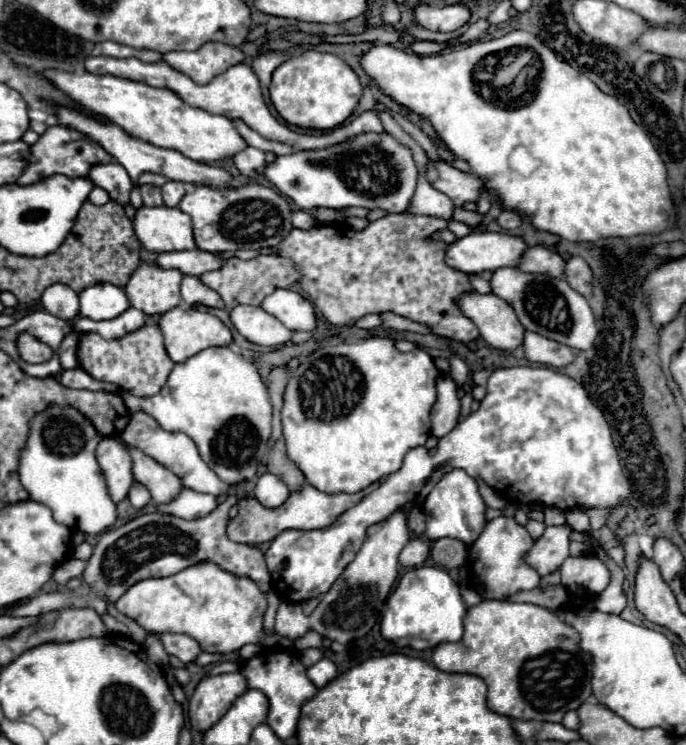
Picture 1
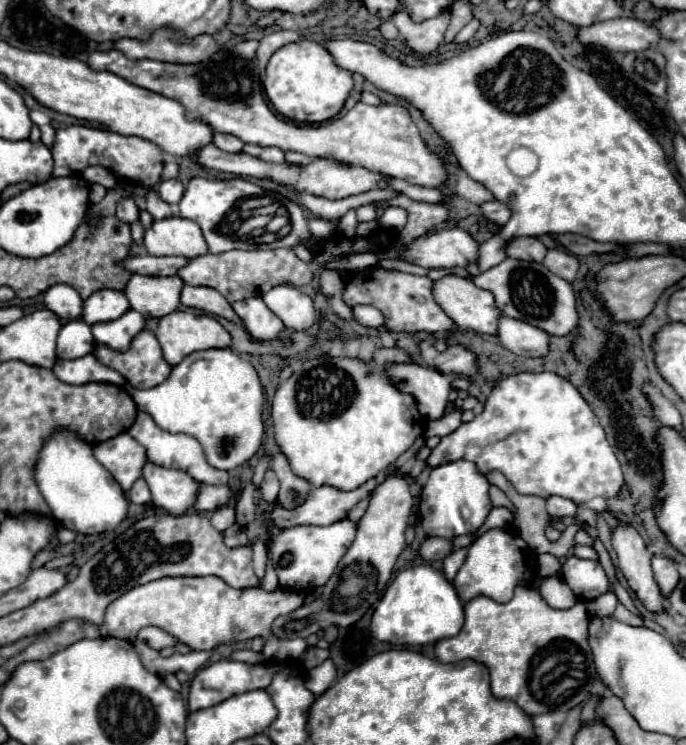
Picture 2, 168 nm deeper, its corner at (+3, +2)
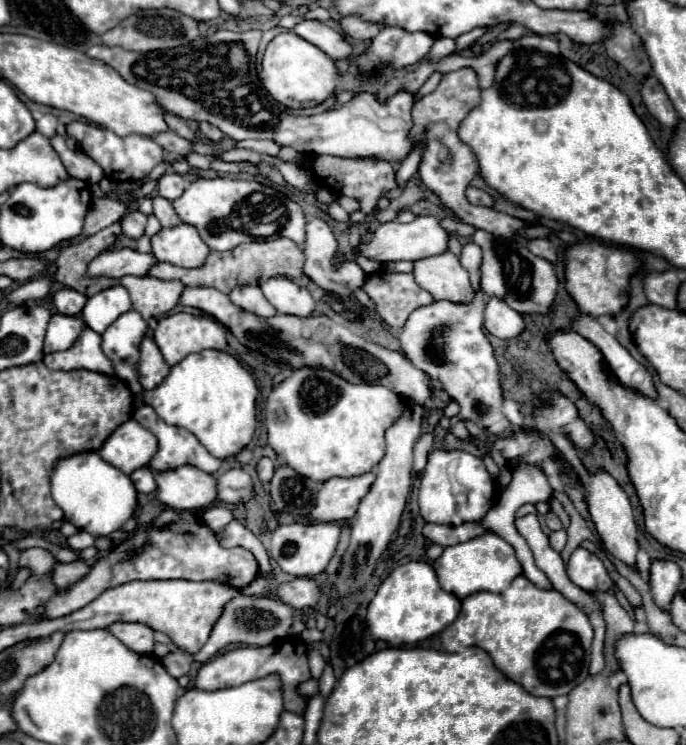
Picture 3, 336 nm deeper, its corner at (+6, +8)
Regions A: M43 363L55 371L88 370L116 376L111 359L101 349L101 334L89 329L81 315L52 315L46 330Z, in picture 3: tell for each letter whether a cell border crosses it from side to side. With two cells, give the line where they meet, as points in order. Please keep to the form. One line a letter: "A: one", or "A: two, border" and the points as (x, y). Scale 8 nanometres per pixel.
A: two, border (86, 326), (70, 347), (65, 350), (44, 354)

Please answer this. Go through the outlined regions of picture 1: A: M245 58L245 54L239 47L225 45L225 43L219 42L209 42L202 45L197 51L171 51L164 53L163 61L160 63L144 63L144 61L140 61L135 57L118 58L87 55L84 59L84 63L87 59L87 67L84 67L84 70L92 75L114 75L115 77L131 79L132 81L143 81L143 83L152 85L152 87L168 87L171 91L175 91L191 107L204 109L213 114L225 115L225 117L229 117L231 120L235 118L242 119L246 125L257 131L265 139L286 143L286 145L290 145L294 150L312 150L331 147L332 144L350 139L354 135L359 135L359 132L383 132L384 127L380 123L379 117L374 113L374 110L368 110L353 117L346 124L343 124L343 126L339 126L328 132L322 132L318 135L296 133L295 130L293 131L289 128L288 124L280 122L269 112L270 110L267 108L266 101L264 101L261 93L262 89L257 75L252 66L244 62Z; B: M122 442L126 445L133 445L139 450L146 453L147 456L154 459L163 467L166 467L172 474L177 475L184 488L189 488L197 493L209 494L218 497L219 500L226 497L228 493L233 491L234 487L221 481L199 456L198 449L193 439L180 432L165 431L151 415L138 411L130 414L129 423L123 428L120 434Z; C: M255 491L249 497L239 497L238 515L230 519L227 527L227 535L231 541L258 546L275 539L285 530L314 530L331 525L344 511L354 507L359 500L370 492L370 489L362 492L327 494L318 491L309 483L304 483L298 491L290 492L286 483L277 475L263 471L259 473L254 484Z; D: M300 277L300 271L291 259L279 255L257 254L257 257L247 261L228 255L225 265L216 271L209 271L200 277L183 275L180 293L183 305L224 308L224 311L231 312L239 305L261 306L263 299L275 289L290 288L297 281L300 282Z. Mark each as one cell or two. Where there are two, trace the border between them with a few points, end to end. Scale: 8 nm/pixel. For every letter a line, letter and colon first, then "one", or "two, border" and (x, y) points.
A: two, border (163, 61), (198, 84), (206, 84), (230, 66), (243, 62)
B: one
C: two, border (290, 492), (285, 500), (276, 507), (264, 506), (251, 494)
D: two, border (198, 278), (220, 296), (224, 307)

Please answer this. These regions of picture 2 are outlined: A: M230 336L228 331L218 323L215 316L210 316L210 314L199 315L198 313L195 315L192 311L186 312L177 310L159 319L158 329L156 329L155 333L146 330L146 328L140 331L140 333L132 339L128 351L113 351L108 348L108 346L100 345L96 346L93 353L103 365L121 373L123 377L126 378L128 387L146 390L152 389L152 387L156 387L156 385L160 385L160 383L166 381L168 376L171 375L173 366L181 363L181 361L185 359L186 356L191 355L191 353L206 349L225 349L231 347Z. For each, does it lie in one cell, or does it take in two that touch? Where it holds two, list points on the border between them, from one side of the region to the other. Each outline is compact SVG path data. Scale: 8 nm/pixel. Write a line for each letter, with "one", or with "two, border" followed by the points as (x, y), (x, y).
A: two, border (155, 333), (154, 335), (157, 338), (163, 357), (172, 366)

